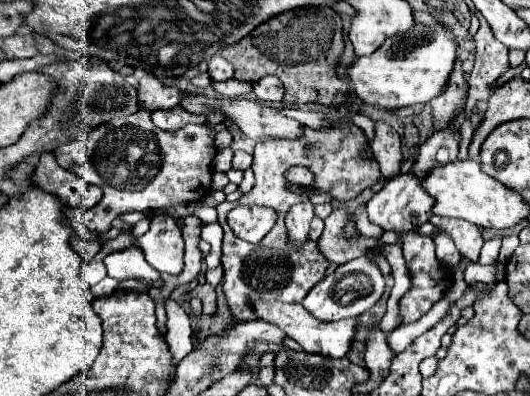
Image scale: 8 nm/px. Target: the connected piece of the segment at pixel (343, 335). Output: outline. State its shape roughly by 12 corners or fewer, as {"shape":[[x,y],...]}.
{"shape":[[258,302],[256,314],[304,352],[348,356],[360,320],[316,320],[302,304]]}

